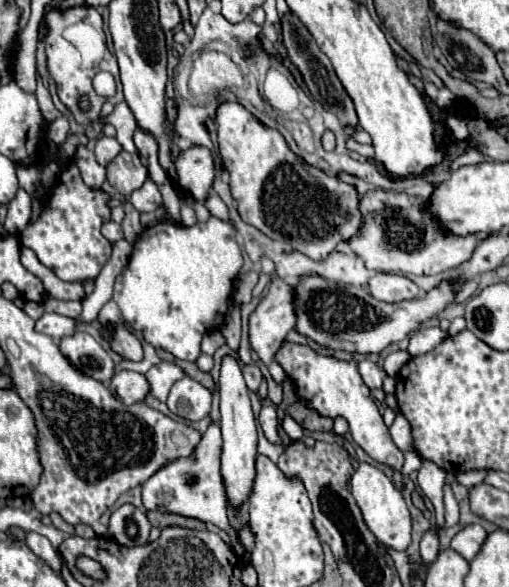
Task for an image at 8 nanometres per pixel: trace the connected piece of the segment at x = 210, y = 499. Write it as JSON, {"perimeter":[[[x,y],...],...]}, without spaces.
{"perimeter":[[[211,424],[203,434],[203,442],[195,446],[195,454],[191,458],[177,458],[175,462],[167,462],[167,466],[159,468],[145,484],[143,484],[143,506],[147,510],[171,512],[187,518],[197,518],[201,522],[211,522],[217,528],[223,528],[231,536],[231,546],[241,556],[243,546],[233,534],[233,528],[227,522],[227,492],[223,486],[223,478],[219,472],[219,456],[221,456],[221,430],[219,424]]]}

